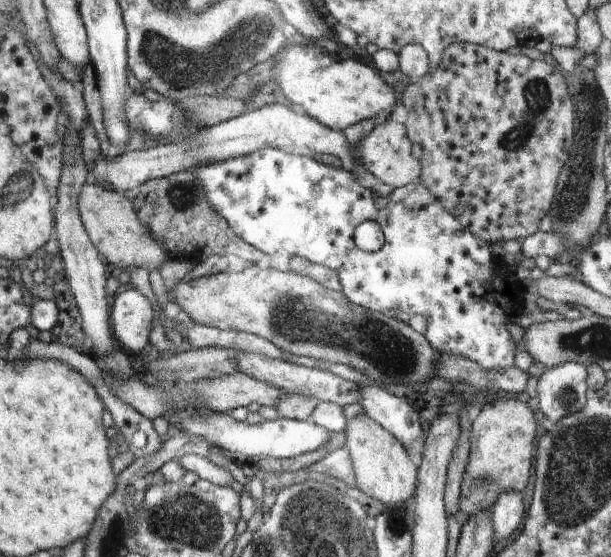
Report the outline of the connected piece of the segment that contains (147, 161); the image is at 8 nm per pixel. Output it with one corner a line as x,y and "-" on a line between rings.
283,101
262,108
250,108
238,117
205,127
194,137
191,143
156,144
153,148
138,151
124,151
120,155
99,155
90,168
90,181
101,187
111,186
113,191
125,192
141,186
149,179
160,179
174,172
191,171
199,165
222,161
236,156
247,156
252,152
267,147
295,153
304,157
320,154
337,156
342,168
355,173
358,164
350,153
351,145
342,131
330,129
318,120
292,111

